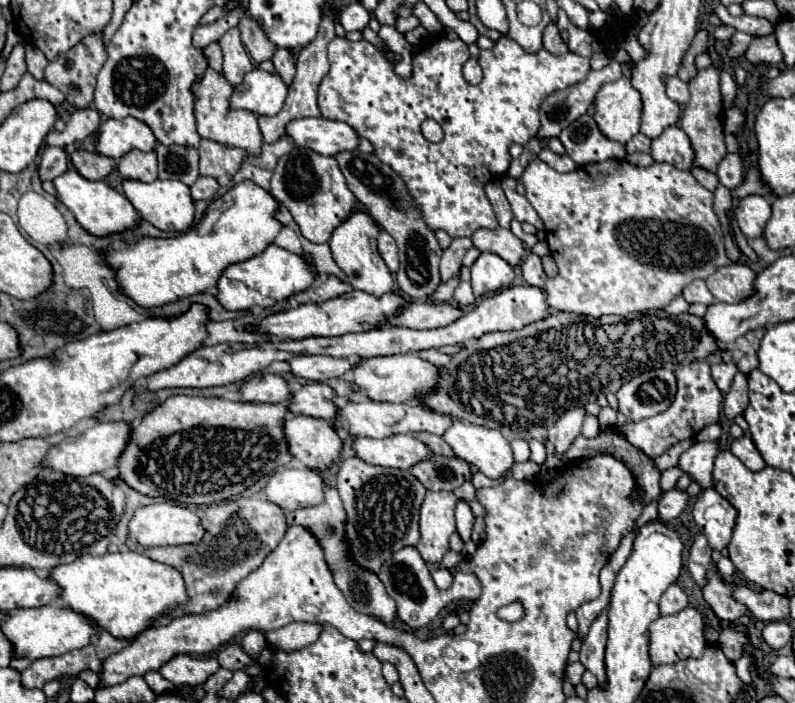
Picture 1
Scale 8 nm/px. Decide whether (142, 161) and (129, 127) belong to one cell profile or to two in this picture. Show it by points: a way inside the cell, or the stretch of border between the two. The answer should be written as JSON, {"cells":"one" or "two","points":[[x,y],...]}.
{"cells":"two","points":[[116,161],[118,161],[122,156],[124,156],[124,154],[130,152],[130,150],[138,149],[142,152],[155,151]]}

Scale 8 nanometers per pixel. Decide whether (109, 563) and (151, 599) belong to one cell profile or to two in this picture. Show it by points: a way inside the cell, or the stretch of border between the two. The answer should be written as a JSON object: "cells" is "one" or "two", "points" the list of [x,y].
{"cells":"one","points":[[150,584]]}

